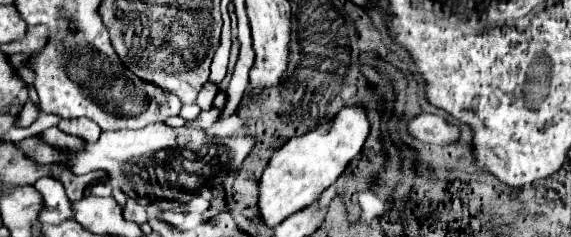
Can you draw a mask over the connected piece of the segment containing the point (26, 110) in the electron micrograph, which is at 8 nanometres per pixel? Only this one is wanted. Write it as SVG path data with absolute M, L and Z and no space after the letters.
M26 101L24 103L24 107L22 107L22 111L18 113L18 117L16 117L16 127L28 127L28 125L32 125L34 121L36 121L36 117L40 115L40 111L38 111L38 107L36 105L32 105L30 101Z

